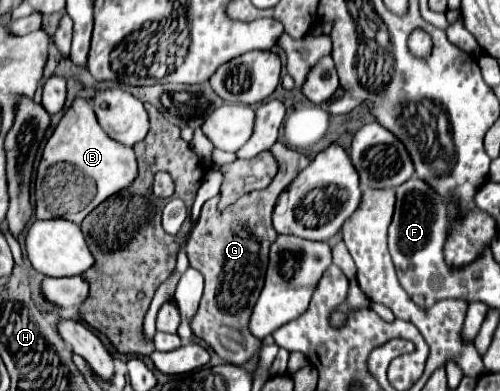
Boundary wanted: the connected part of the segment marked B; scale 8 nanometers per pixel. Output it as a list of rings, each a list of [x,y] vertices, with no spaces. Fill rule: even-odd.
[[[76,99],[46,141],[36,179],[36,217],[68,219],[82,223],[84,217],[108,197],[120,193],[138,177],[136,155],[130,147],[110,139],[86,99]]]

